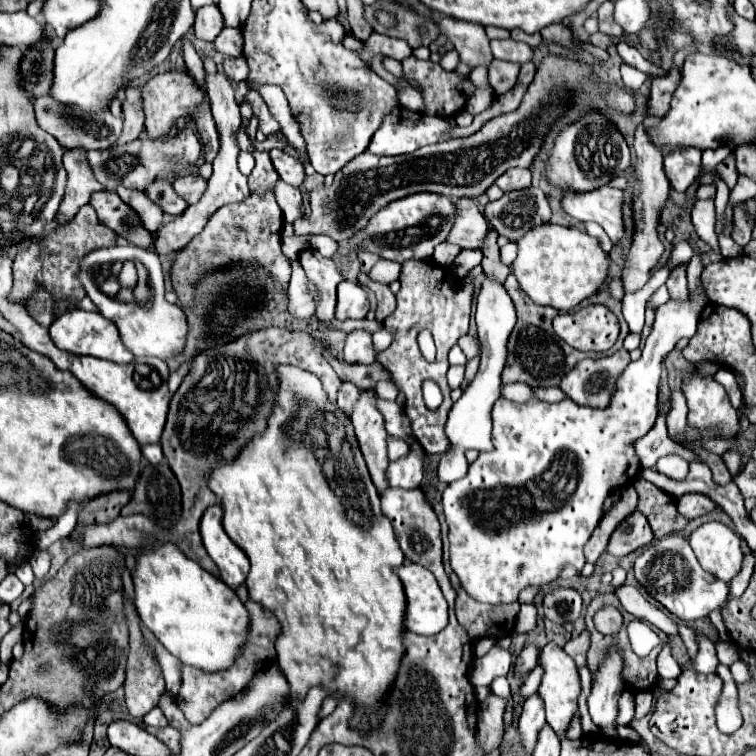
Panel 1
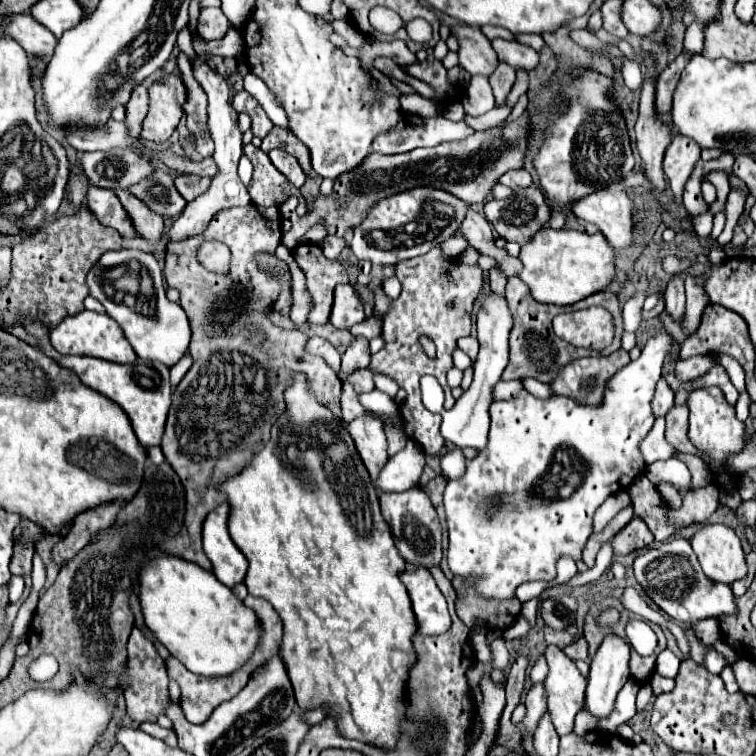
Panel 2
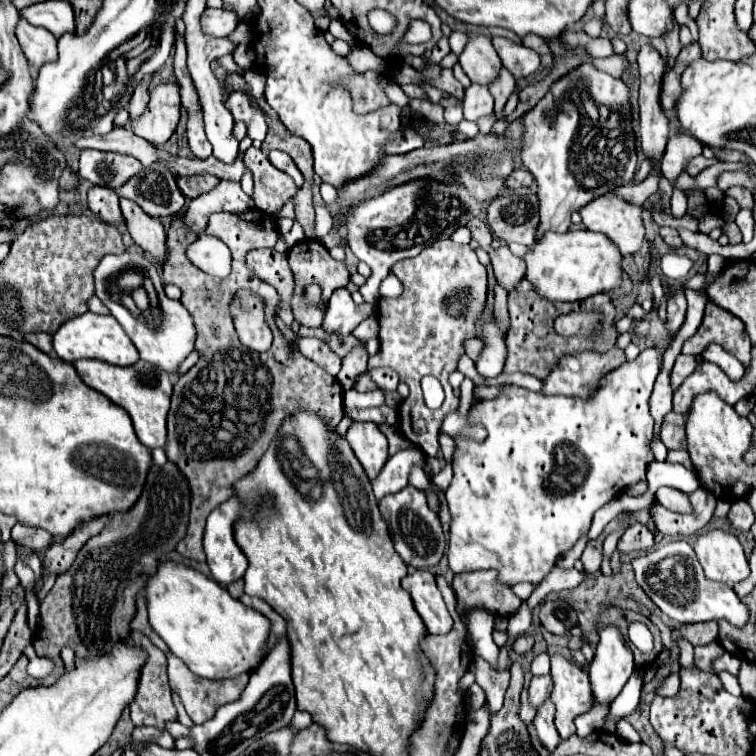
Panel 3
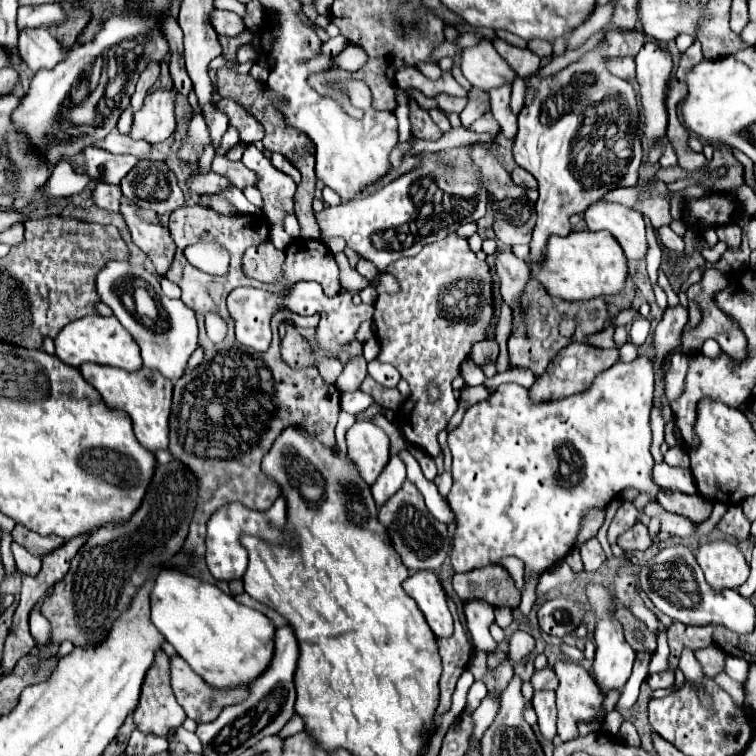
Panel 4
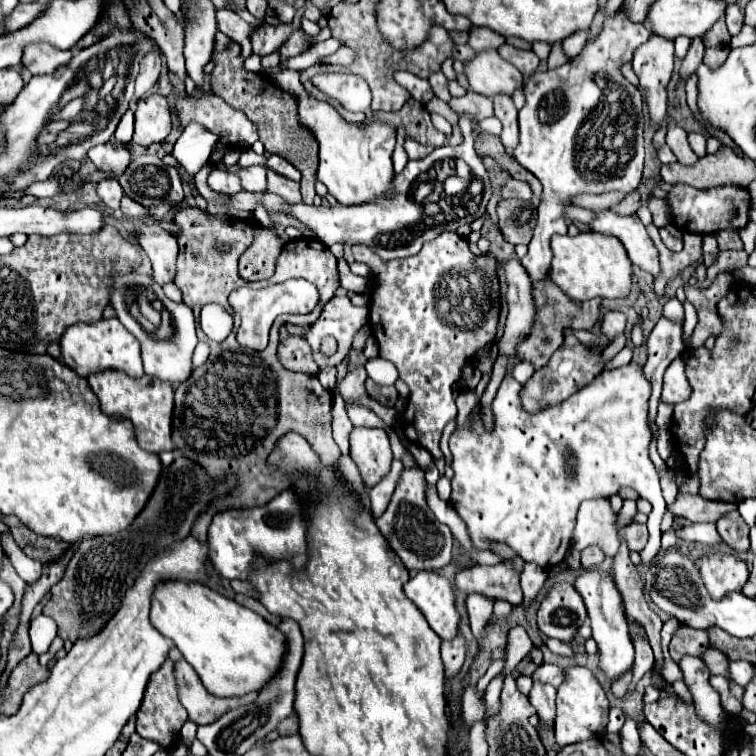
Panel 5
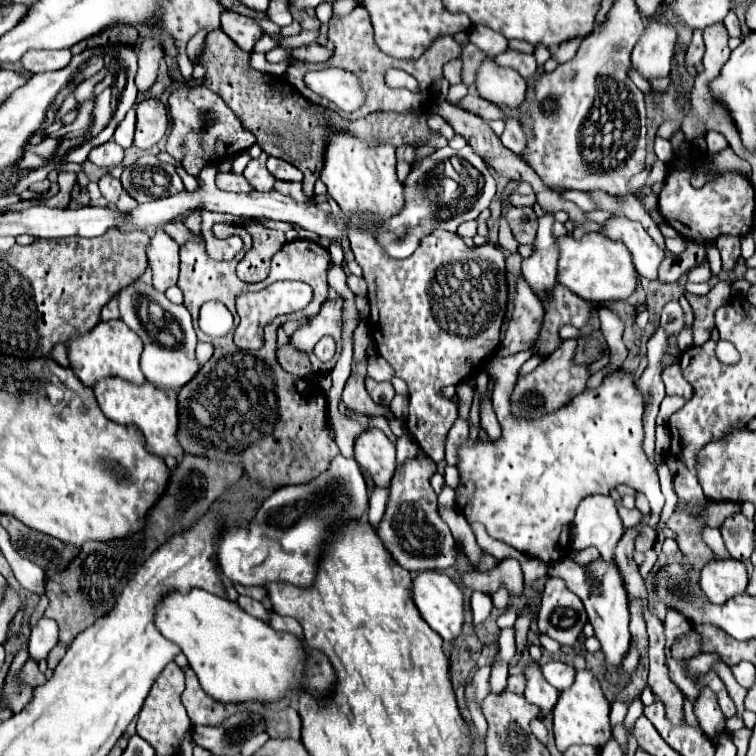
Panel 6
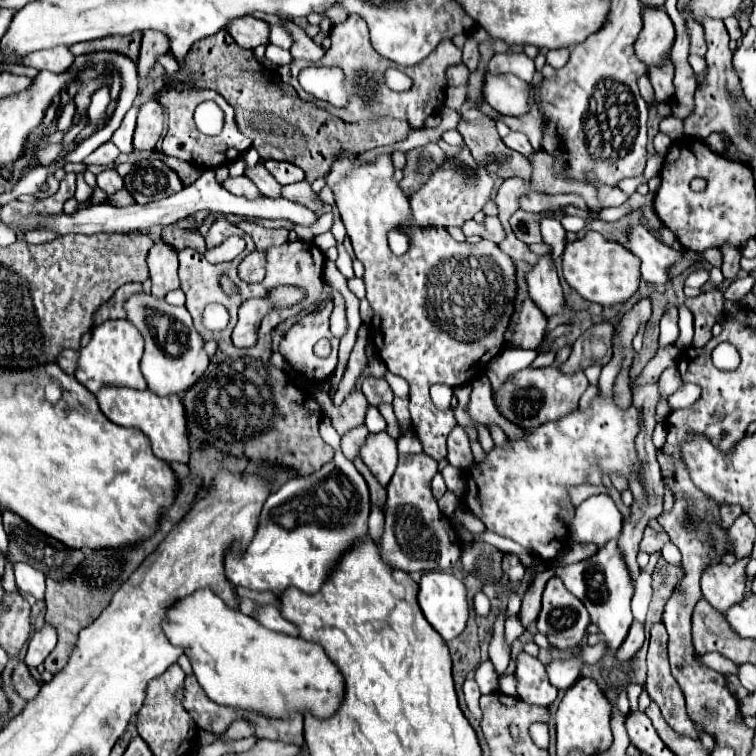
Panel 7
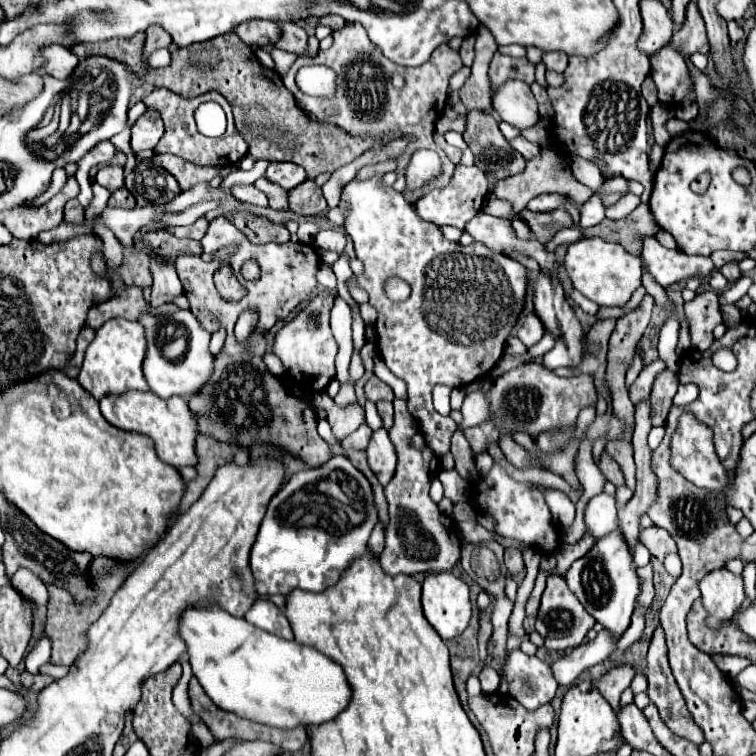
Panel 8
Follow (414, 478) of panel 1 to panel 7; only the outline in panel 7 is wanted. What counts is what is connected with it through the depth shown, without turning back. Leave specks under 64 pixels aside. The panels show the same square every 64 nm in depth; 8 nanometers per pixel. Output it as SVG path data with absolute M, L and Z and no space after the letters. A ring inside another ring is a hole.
M411 431L404 433L397 439L397 449L399 455L417 454L423 451L419 439ZM372 506L372 512L370 512L370 520L368 520L368 526L370 526L370 538L380 544L380 538L382 538L382 530L384 530L384 514Z

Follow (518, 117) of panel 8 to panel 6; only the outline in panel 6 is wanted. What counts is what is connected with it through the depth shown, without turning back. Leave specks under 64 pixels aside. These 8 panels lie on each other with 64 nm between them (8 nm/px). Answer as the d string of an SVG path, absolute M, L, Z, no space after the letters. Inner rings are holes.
M484 60L476 76L476 88L488 102L518 110L524 102L526 80L512 68L500 68L494 60Z

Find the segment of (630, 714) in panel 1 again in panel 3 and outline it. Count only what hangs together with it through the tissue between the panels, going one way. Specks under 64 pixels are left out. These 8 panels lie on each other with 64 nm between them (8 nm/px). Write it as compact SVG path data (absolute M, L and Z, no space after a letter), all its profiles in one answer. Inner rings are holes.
M634 670L634 674L630 676L630 680L626 682L626 686L622 688L622 692L616 696L616 700L610 704L610 718L614 720L622 720L624 716L632 714L640 702L640 690L644 684L644 672L642 670Z

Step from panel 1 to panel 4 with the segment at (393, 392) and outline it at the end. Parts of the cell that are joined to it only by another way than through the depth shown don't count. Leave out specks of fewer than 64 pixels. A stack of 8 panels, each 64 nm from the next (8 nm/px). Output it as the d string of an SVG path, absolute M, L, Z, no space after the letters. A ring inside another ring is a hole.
M376 360L368 362L368 374L370 374L378 384L382 384L382 386L386 386L386 388L394 388L394 386L398 384L398 380L400 380L400 374L398 374L398 370L396 370L394 366L384 364L384 362L376 362Z

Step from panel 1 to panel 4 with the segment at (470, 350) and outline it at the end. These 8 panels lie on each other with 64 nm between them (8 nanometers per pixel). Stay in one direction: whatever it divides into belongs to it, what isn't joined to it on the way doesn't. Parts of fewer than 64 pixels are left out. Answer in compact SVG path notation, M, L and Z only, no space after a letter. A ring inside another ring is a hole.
M490 338L490 340L482 340L482 342L474 344L469 358L476 366L482 366L482 362L486 362L486 358L496 358L496 354L498 354L498 342L494 338Z

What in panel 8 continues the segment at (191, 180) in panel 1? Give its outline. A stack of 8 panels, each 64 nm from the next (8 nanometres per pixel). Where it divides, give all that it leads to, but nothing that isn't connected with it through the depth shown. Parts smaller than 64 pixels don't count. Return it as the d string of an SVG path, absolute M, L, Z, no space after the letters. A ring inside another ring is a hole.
M250 184L250 186L234 186L234 198L242 200L242 202L256 204L256 206L262 206L262 208L268 206L268 198L266 198L266 194L260 192L254 184Z

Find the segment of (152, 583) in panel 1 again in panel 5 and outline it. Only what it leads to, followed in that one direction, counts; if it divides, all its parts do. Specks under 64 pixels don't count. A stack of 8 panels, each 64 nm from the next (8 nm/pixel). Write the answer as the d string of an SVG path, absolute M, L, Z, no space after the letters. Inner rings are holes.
M172 580L158 586L152 596L150 618L160 634L174 640L186 662L200 676L204 688L214 696L260 692L274 680L286 654L286 638L276 626L202 584Z

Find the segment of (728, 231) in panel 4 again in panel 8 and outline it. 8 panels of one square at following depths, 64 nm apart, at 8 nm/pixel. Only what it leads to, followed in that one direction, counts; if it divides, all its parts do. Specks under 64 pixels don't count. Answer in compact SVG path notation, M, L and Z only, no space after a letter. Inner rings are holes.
M730 262L730 264L724 264L722 268L720 268L720 272L724 274L724 278L730 282L730 284L734 284L742 274L740 274L740 270L738 270L738 264L736 262Z

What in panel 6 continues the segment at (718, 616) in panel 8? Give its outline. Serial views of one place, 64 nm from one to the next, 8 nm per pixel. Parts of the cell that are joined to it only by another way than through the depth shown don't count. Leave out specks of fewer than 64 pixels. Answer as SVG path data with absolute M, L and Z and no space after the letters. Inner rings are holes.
M712 560L700 572L700 586L708 602L724 604L742 594L748 584L746 566L740 560Z

